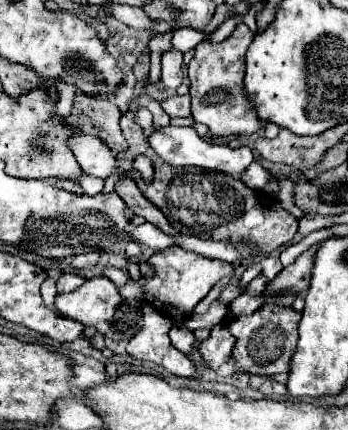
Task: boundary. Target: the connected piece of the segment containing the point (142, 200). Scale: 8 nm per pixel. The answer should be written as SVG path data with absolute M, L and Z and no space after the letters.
M127 175L127 177L121 177L119 183L115 183L115 191L117 195L125 201L125 205L135 213L135 215L141 215L145 221L157 225L161 231L169 233L169 235L177 235L175 229L167 223L167 219L163 217L163 213L139 191L139 187L135 185L135 181Z

